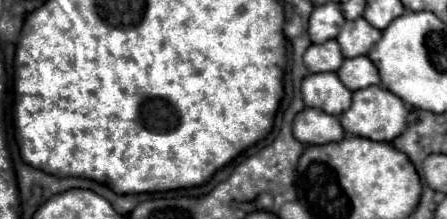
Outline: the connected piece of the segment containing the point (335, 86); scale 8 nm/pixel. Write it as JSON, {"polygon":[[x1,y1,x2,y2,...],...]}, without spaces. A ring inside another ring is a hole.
{"polygon":[[335,72,309,74,301,84,303,102,309,108,321,108,327,114,339,116,351,106,353,92,343,86]]}

